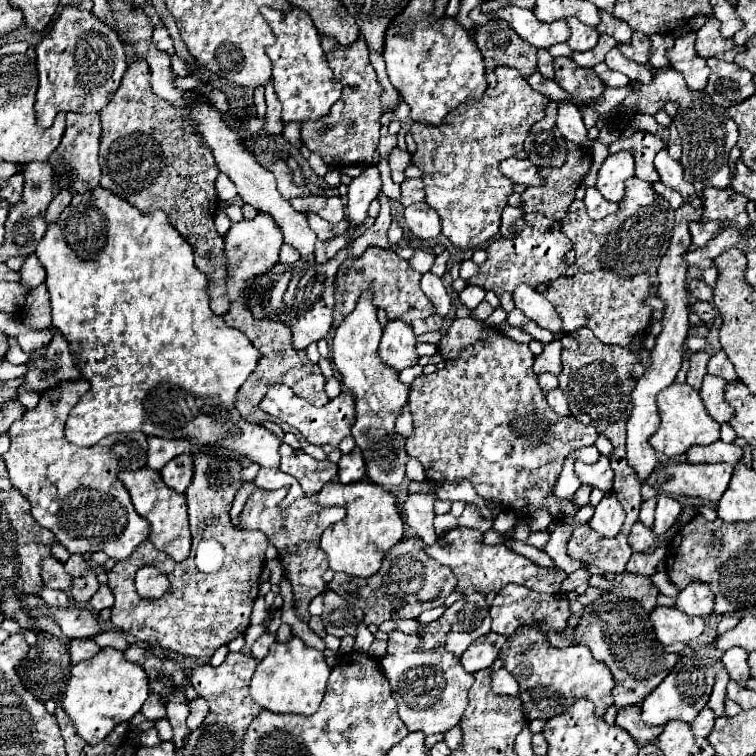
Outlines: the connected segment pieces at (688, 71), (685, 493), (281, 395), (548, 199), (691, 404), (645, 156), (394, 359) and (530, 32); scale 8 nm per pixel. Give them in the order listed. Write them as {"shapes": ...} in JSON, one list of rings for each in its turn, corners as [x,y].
{"shapes":[[[[695,31],[679,37],[675,41],[675,47],[669,49],[667,55],[669,55],[671,67],[677,69],[679,73],[683,73],[689,89],[693,89],[693,91],[705,89],[709,69],[707,69],[705,59],[699,57],[695,51]]],[[[671,463],[659,471],[659,487],[673,497],[701,497],[713,505],[725,493],[733,465],[691,465],[691,463]]],[[[275,384],[269,389],[267,397],[261,401],[259,408],[277,417],[281,423],[295,427],[313,445],[333,445],[333,447],[339,445],[341,439],[349,435],[349,427],[353,427],[355,423],[355,399],[349,391],[343,391],[337,399],[331,399],[325,407],[317,409],[309,401],[303,401],[301,397],[297,397],[291,388],[283,384]]],[[[589,149],[571,151],[565,165],[559,169],[539,169],[545,179],[543,187],[527,187],[523,193],[523,211],[533,213],[541,211],[549,219],[563,219],[571,201],[575,199],[575,191],[581,185],[585,173],[591,165]]],[[[671,383],[667,389],[663,389],[657,395],[657,407],[661,415],[661,427],[659,431],[649,439],[651,447],[659,453],[665,453],[669,457],[681,457],[691,449],[693,445],[711,445],[719,441],[719,423],[707,413],[699,391],[689,387],[687,383]]],[[[637,131],[631,137],[619,137],[609,147],[611,153],[623,151],[623,149],[631,151],[633,157],[635,157],[635,177],[649,181],[649,183],[659,181],[659,175],[653,167],[653,159],[655,159],[655,153],[659,153],[659,149],[665,149],[665,141],[661,137]]],[[[389,321],[387,327],[383,329],[379,357],[387,367],[395,371],[403,371],[407,367],[417,365],[419,355],[415,347],[417,347],[417,337],[411,325],[403,321]]],[[[505,7],[495,11],[499,19],[505,19],[521,39],[525,39],[531,45],[543,45],[543,49],[555,45],[555,43],[565,43],[569,33],[569,25],[559,19],[553,23],[541,23],[535,19],[535,13],[531,9],[521,9],[521,7]]]]}

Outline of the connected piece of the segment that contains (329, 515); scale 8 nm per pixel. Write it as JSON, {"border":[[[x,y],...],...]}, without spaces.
{"border":[[[255,489],[249,495],[249,499],[245,501],[245,507],[241,513],[241,523],[243,523],[243,529],[263,531],[267,535],[269,543],[273,547],[277,547],[279,561],[283,563],[283,569],[285,569],[285,577],[293,587],[295,615],[307,623],[311,619],[309,609],[307,609],[309,603],[327,589],[323,583],[323,573],[329,569],[329,563],[327,563],[325,553],[321,553],[319,539],[321,539],[321,533],[329,525],[333,525],[345,517],[345,509],[321,507],[317,503],[317,493],[313,493],[313,495],[303,493],[303,497],[295,499],[289,507],[281,507],[279,503],[285,499],[285,495],[287,495],[287,489],[279,489],[279,491]]]}

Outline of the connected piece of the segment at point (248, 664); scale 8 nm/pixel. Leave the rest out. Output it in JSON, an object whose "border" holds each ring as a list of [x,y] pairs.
{"border":[[[229,653],[219,667],[211,667],[211,665],[193,667],[191,685],[199,693],[199,697],[203,697],[209,703],[209,715],[205,717],[203,727],[221,725],[223,729],[233,733],[233,739],[237,743],[241,743],[249,723],[261,711],[261,707],[249,695],[249,683],[255,673],[255,667],[257,667],[257,661],[247,653]]]}

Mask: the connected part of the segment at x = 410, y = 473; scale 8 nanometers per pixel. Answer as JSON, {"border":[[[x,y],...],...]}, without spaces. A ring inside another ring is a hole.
{"border":[[[409,457],[409,463],[407,463],[407,479],[409,479],[409,481],[417,481],[417,483],[423,483],[423,481],[425,481],[423,467],[421,467],[419,461],[415,461],[413,457]]]}

